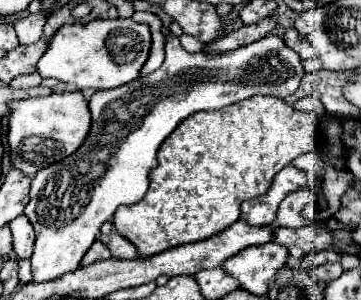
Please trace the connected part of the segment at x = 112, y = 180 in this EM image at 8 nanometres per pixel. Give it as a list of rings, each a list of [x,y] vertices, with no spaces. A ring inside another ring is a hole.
[[[161,27],[161,33],[167,37],[163,65],[157,71],[145,77],[137,77],[123,87],[111,91],[97,91],[89,101],[93,123],[83,147],[79,147],[75,155],[69,155],[67,159],[41,169],[31,181],[31,201],[25,207],[25,215],[37,235],[35,251],[31,257],[35,283],[51,281],[63,273],[75,271],[87,249],[99,237],[99,227],[113,217],[117,207],[133,205],[145,197],[149,189],[149,173],[157,167],[157,149],[185,117],[197,111],[221,109],[225,105],[231,105],[233,101],[247,99],[251,95],[275,95],[283,99],[297,91],[305,75],[299,55],[287,49],[283,39],[275,35],[267,35],[257,43],[227,53],[189,53],[181,47],[179,37],[173,35],[169,27]]]

